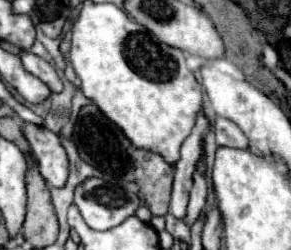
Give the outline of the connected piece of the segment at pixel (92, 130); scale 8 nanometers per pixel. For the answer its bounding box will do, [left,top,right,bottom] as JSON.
[73,103,175,217]

